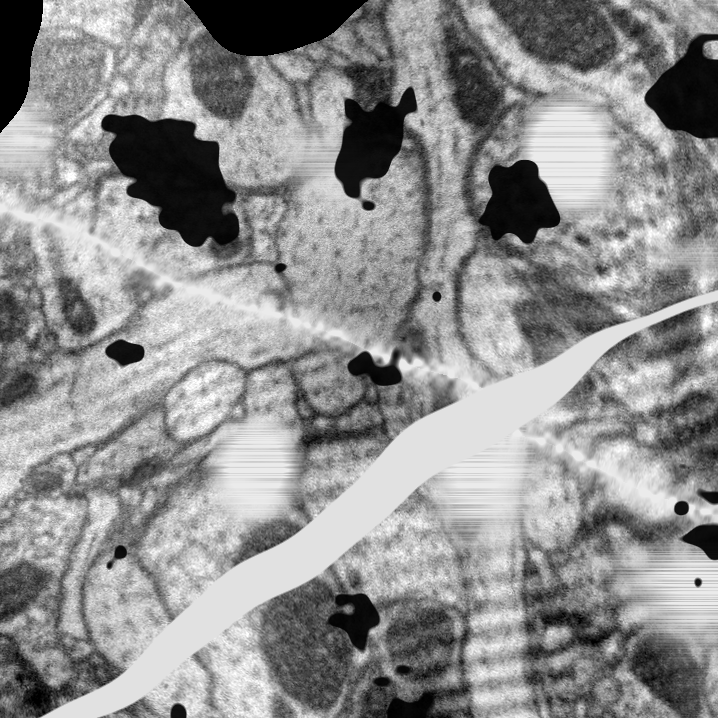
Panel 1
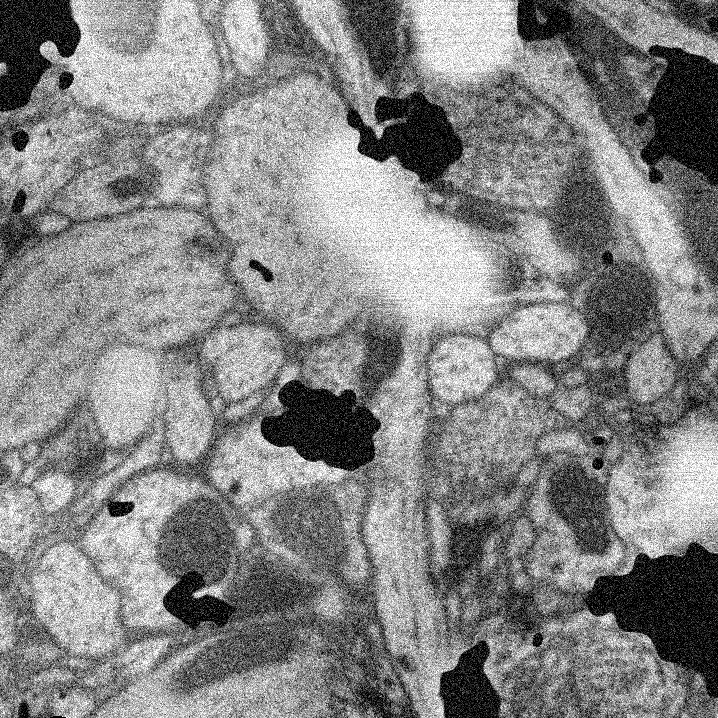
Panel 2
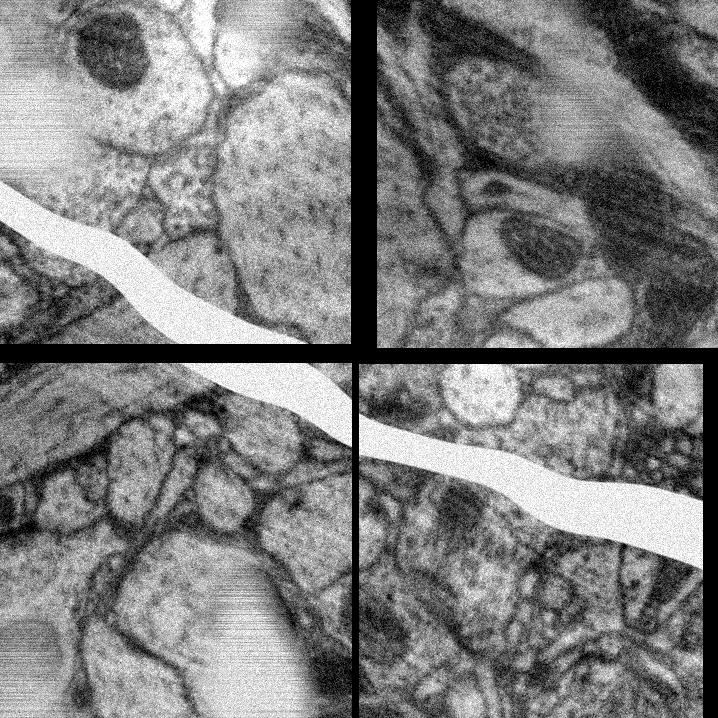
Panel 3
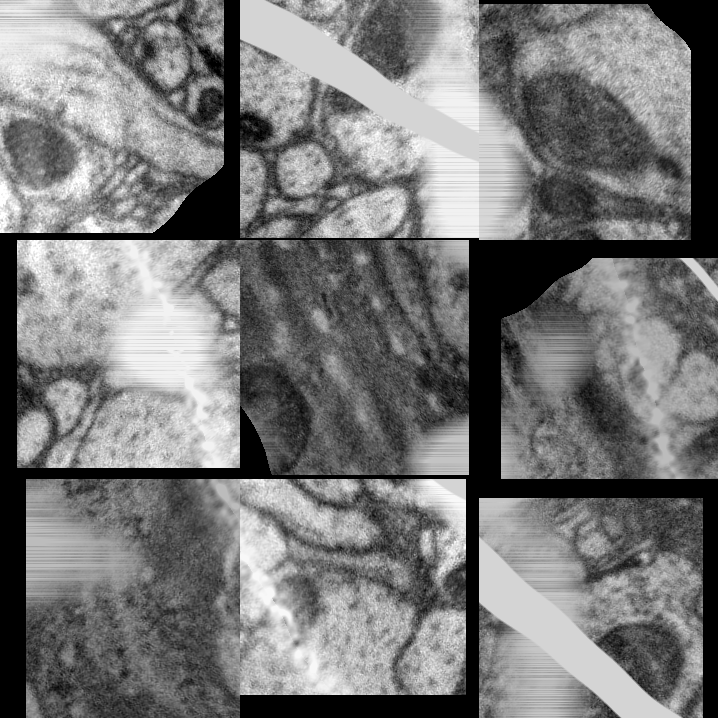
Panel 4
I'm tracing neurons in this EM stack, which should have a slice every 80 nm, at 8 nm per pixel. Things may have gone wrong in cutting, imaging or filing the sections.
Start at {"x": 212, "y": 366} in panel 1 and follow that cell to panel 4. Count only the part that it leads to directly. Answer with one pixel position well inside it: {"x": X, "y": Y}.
{"x": 360, "y": 223}

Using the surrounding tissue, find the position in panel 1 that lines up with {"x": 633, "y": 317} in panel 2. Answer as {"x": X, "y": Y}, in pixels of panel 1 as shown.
{"x": 712, "y": 472}

